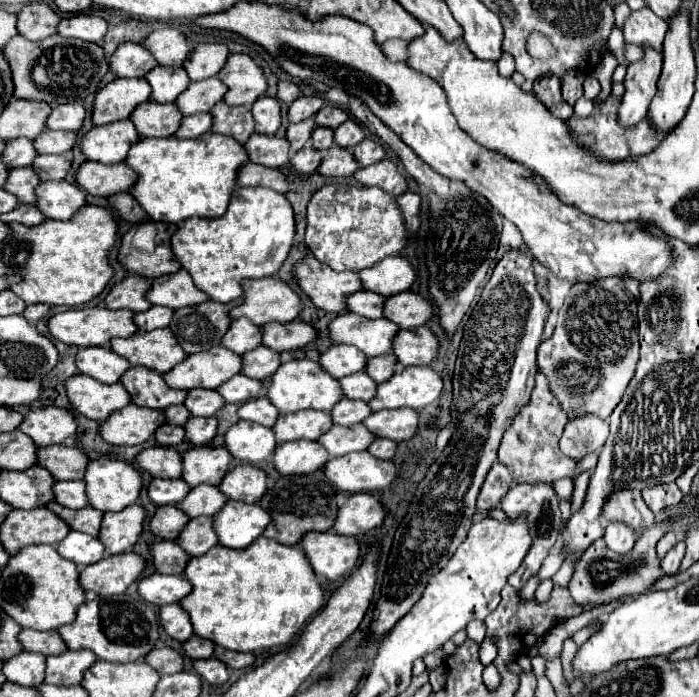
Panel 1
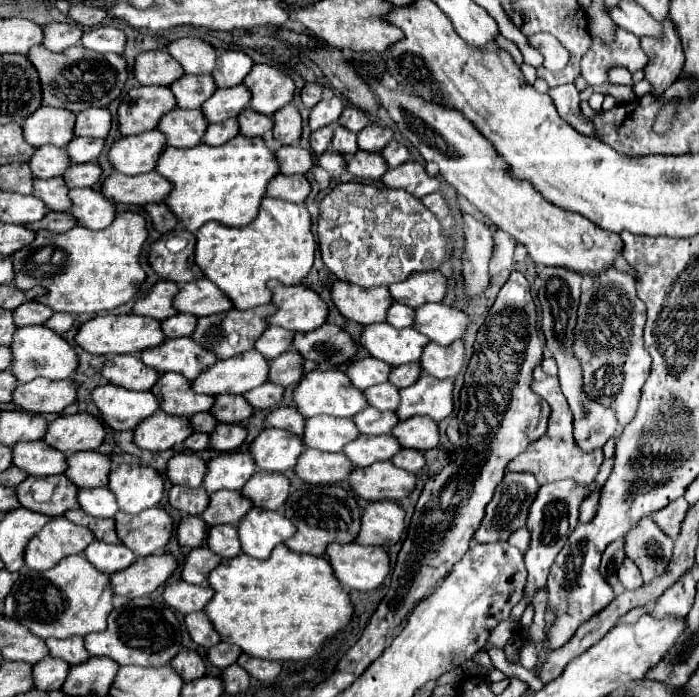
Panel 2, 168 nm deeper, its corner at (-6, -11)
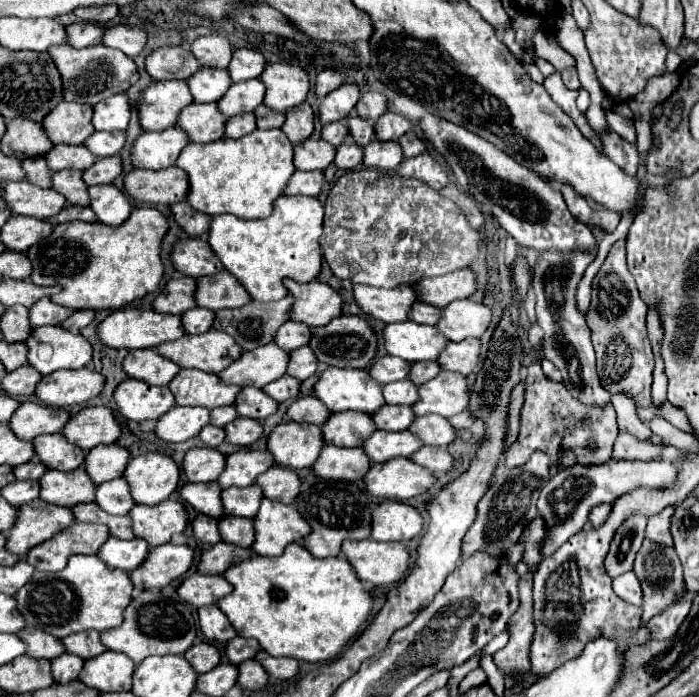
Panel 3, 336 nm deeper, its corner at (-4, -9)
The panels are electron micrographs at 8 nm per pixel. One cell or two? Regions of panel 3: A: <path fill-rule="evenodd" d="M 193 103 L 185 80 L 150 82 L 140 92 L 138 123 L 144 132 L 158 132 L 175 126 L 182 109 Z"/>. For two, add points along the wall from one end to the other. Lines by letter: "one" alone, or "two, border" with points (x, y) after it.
A: one

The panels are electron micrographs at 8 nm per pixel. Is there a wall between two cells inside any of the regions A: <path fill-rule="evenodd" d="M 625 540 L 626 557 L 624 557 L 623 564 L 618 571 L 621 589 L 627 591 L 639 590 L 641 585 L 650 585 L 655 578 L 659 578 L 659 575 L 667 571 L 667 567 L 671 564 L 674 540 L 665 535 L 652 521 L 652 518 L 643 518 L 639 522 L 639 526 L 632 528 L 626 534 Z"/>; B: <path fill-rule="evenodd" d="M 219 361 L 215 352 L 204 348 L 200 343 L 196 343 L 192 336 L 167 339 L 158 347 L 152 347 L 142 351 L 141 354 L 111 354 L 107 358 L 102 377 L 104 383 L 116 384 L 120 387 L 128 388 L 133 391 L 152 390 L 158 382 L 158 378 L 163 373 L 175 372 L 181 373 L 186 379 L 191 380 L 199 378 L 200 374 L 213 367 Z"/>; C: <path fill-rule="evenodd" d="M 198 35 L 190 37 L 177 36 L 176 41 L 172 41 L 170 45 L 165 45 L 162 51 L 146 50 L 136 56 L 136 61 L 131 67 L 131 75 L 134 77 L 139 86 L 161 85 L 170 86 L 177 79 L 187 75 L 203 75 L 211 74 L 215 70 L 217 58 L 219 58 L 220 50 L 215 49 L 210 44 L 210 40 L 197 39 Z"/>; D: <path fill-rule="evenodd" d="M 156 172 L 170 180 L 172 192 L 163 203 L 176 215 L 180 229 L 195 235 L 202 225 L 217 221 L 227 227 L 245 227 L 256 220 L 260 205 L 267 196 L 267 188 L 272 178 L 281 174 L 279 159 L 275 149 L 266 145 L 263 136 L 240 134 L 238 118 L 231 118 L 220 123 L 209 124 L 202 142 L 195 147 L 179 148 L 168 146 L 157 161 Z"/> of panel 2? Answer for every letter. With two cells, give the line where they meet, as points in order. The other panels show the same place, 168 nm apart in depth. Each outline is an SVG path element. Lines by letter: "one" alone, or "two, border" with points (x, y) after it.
A: two, border (625, 557), (640, 571), (643, 583)
B: two, border (139, 355), (143, 362), (161, 373)
C: two, border (165, 47), (181, 64), (185, 73)
D: two, border (239, 134), (218, 145), (200, 142)

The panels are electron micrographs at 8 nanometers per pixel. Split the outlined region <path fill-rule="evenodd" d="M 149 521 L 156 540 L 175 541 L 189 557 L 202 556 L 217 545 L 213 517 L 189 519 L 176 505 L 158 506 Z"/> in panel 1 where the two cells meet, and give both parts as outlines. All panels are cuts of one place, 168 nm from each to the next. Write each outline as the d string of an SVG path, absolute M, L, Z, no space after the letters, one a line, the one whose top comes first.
M176 505L158 506L151 518L149 529L156 540L176 541L184 525L189 523L189 518Z
M199 516L189 519L189 523L184 525L175 542L189 557L206 554L210 548L217 545L217 536L213 530L213 517Z

